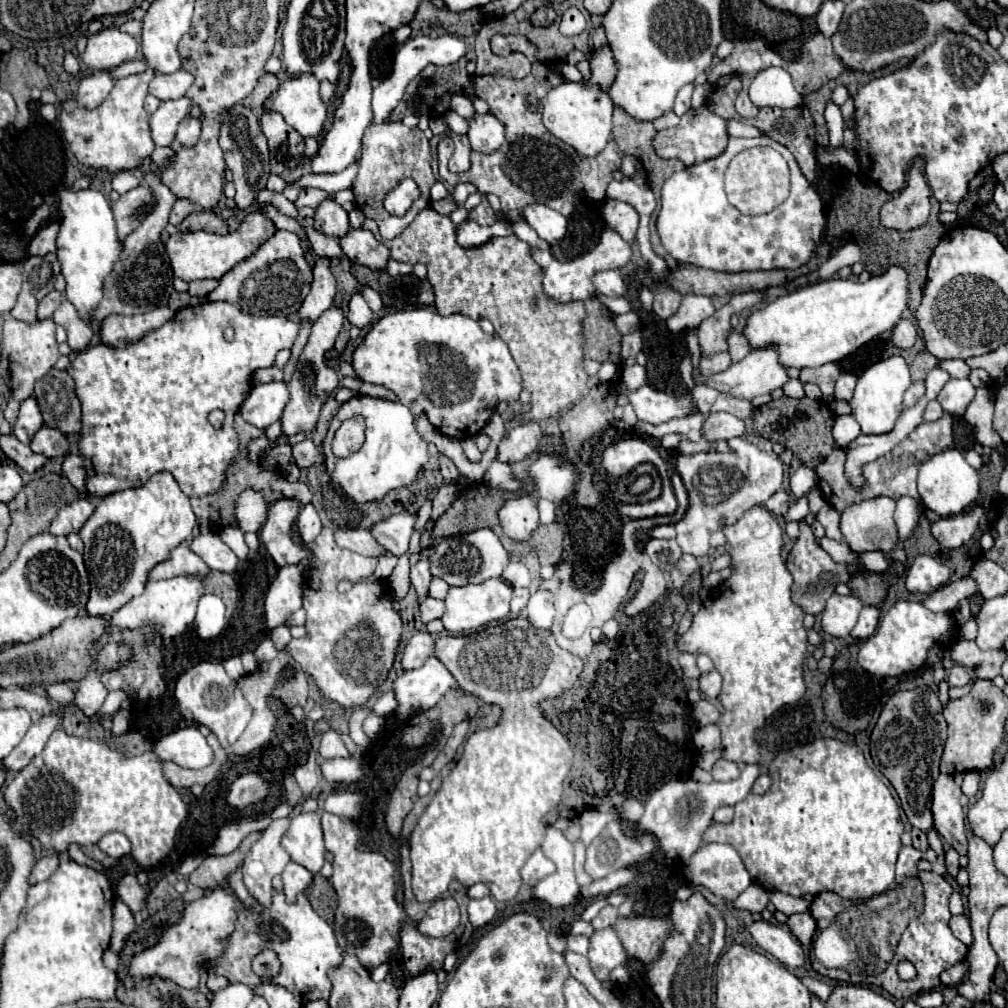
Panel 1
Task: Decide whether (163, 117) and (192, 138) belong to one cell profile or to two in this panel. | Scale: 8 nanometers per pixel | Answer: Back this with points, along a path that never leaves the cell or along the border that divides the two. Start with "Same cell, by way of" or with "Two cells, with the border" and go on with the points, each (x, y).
Two cells, with the border (176, 144), (175, 137), (180, 122), (184, 118), (187, 118), (189, 115), (193, 113)

